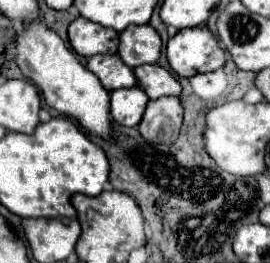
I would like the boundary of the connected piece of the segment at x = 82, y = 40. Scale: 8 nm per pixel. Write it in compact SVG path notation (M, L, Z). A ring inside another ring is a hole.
M78 17L68 27L68 41L78 55L92 57L98 53L116 53L118 33L100 23Z

